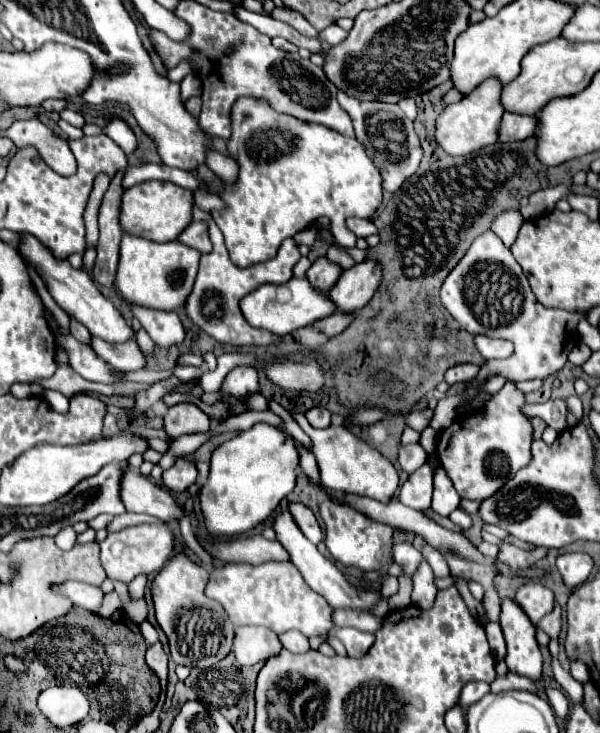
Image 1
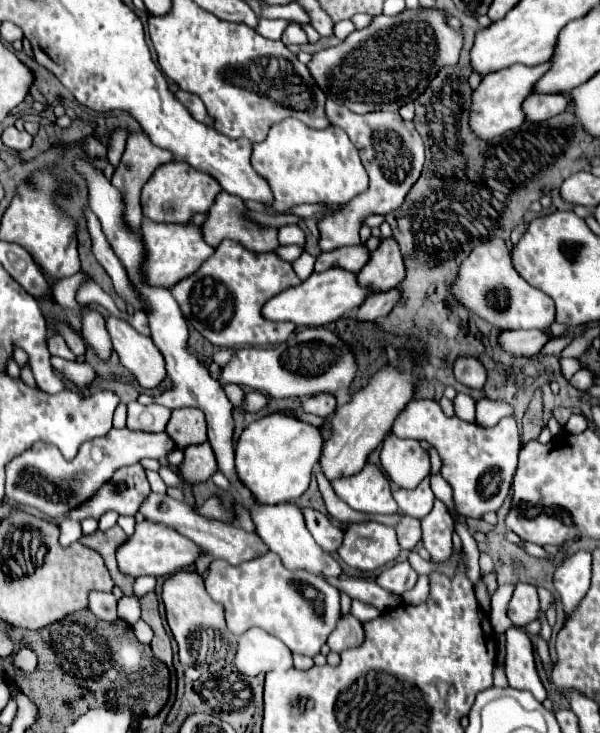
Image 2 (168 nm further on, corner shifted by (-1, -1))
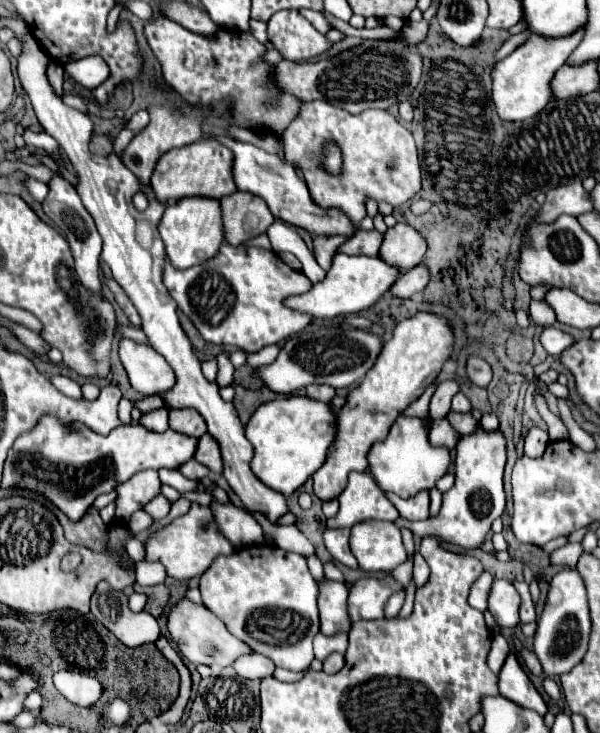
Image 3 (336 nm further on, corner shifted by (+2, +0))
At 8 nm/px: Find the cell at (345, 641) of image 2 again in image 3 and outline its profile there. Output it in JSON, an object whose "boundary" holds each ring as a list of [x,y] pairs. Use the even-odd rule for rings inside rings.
{"boundary":[[[325,580],[319,584],[319,612],[321,632],[325,636],[349,632],[351,618],[347,608],[347,586],[343,582]]]}

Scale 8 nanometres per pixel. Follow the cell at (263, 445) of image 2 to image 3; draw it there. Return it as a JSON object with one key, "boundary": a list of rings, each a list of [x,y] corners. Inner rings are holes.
{"boundary":[[[291,396],[265,402],[253,412],[245,428],[245,436],[255,450],[249,466],[265,486],[283,496],[291,496],[323,466],[335,432],[335,414],[329,408],[329,404],[307,400],[307,396]]]}

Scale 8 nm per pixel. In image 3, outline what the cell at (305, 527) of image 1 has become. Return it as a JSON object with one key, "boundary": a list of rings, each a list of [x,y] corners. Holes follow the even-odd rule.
{"boundary":[[[327,528],[323,532],[323,542],[337,562],[357,568],[357,560],[349,550],[349,528]]]}

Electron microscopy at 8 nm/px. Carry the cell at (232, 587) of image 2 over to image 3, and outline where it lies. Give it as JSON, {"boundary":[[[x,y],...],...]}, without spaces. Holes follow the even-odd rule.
{"boundary":[[[251,546],[235,550],[229,556],[219,556],[209,570],[201,576],[201,598],[203,604],[217,612],[221,620],[225,620],[229,632],[249,644],[251,650],[263,652],[265,656],[273,658],[279,668],[289,670],[305,670],[313,662],[313,638],[319,632],[319,586],[309,572],[307,560],[301,554],[281,550],[277,546]]]}

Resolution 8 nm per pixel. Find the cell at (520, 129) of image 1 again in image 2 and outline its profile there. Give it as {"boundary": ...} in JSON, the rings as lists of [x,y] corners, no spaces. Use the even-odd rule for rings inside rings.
{"boundary":[[[532,93],[524,101],[528,121],[546,121],[568,107],[568,93]]]}

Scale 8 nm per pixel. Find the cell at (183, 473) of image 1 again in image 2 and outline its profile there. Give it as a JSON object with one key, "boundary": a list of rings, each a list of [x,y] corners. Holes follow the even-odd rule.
{"boundary":[[[204,443],[204,445],[190,445],[188,449],[184,449],[184,463],[180,471],[184,481],[200,483],[210,479],[218,471],[212,447]]]}

